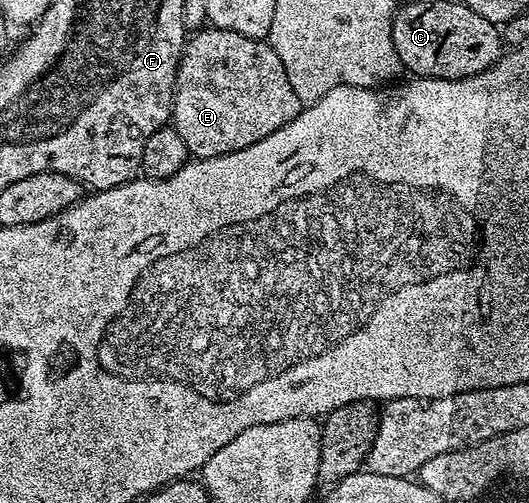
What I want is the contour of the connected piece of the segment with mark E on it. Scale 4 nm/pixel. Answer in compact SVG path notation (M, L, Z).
M206 26L184 42L171 98L170 126L185 141L188 156L221 157L277 133L304 108L270 42Z

